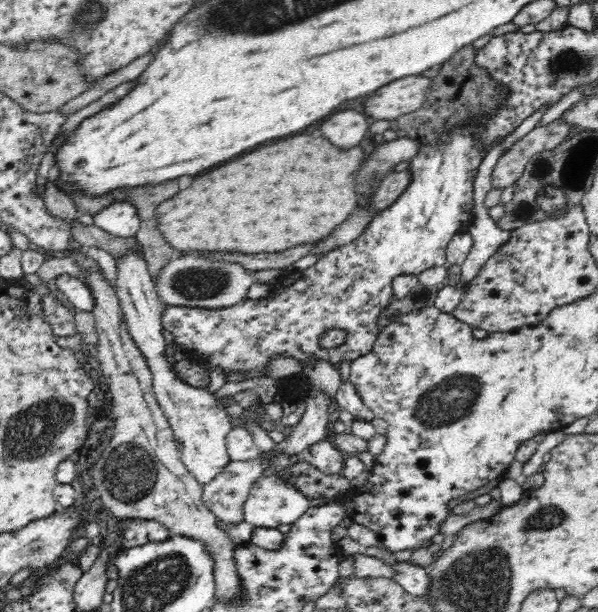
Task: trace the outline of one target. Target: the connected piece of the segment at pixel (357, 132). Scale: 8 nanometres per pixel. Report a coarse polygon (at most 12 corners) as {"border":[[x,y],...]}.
{"border":[[341,111],[325,119],[321,133],[337,147],[357,147],[367,117]]}

